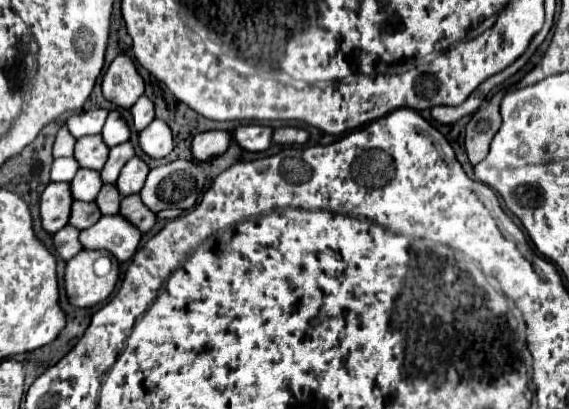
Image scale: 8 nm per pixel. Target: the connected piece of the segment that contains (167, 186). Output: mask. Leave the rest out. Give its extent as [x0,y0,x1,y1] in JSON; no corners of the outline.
[140,159,206,213]

